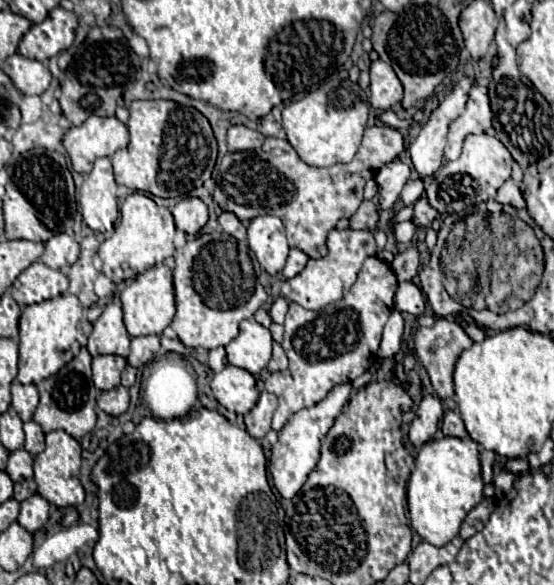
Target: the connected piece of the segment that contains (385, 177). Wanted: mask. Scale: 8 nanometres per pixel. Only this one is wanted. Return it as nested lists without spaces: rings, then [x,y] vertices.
[[[393,160],[383,166],[383,172],[381,170],[377,172],[379,206],[383,210],[389,210],[395,204],[395,200],[399,198],[399,194],[409,178],[411,178],[411,168],[401,160]]]

